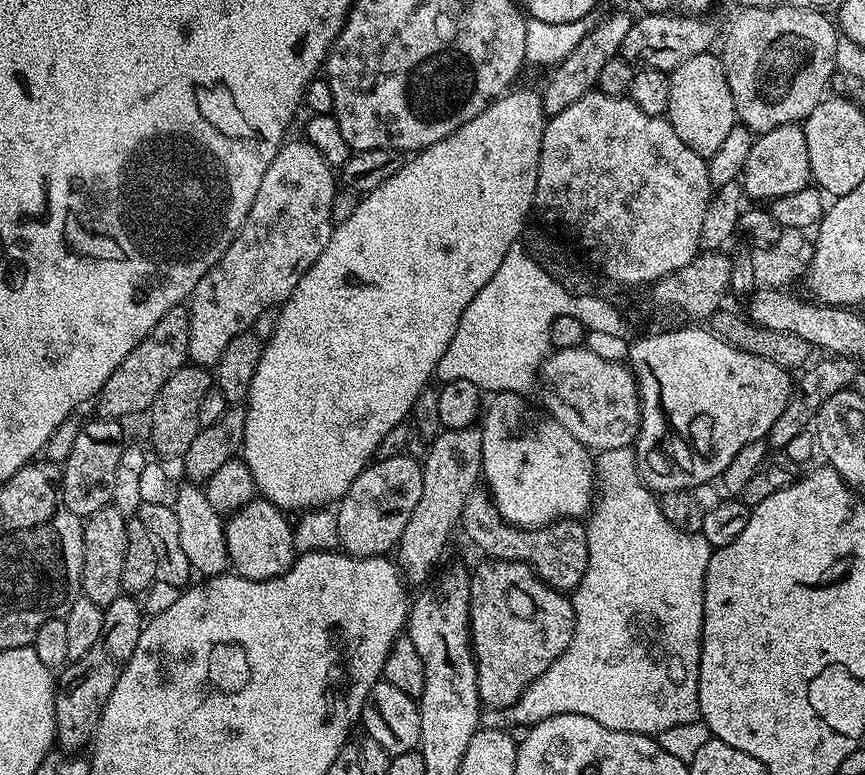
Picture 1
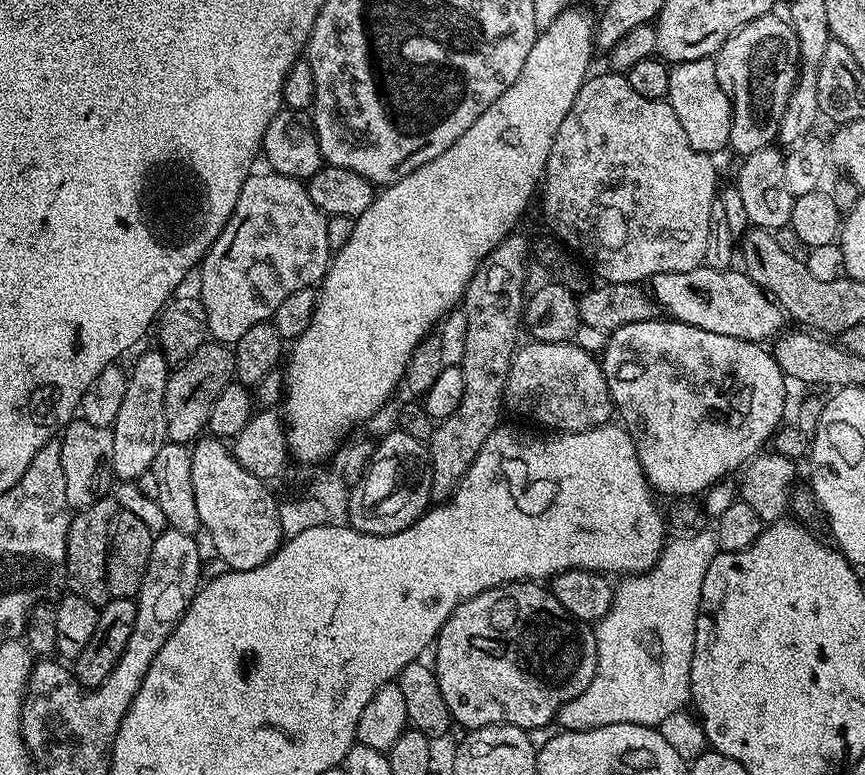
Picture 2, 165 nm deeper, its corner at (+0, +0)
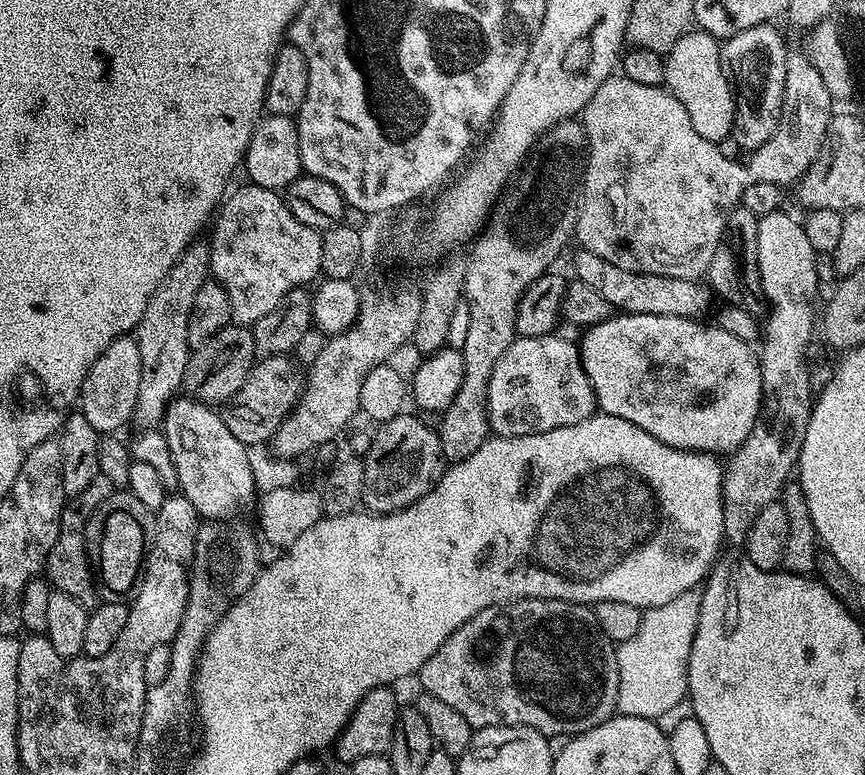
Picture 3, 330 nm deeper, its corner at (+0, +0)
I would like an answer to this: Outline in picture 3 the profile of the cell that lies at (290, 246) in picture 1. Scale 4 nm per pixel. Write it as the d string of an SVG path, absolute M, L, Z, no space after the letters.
M244 182L234 192L221 203L215 213L214 223L211 225L213 228L208 249L208 267L211 279L220 283L222 290L226 290L226 298L230 298L233 321L240 326L253 326L260 318L270 314L270 310L274 310L274 306L278 306L278 302L282 302L282 298L286 298L290 290L311 285L321 275L322 235L317 229L302 226L302 222L298 222L298 218L290 214L288 204L277 189Z

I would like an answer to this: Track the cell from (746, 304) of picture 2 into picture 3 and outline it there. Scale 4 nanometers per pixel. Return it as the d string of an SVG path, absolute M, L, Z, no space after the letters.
M577 251L572 260L575 279L586 282L593 290L598 290L606 302L610 302L613 310L620 314L658 314L659 316L677 316L678 318L703 317L708 307L713 307L714 293L707 283L687 280L686 278L670 278L662 274L646 274L622 270L622 266L614 266L614 262L606 262L606 258L598 258L598 254Z

